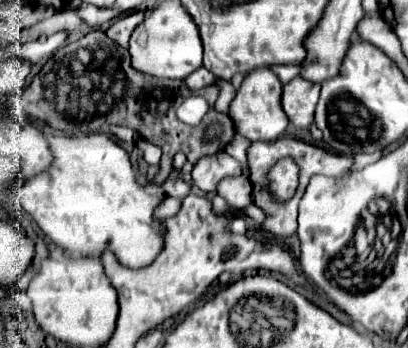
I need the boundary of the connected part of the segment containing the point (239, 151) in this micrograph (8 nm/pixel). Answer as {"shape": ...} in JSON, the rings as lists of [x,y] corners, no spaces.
{"shape":[[[235,134],[233,136],[233,140],[231,140],[231,144],[225,148],[233,158],[237,158],[239,162],[241,162],[241,166],[243,166],[243,174],[247,176],[247,160],[245,160],[245,154],[247,154],[247,148],[249,148],[249,140],[245,138],[245,136],[241,136],[241,134]]]}

